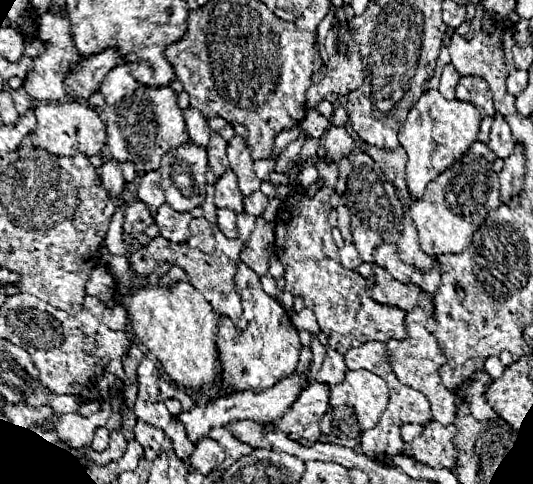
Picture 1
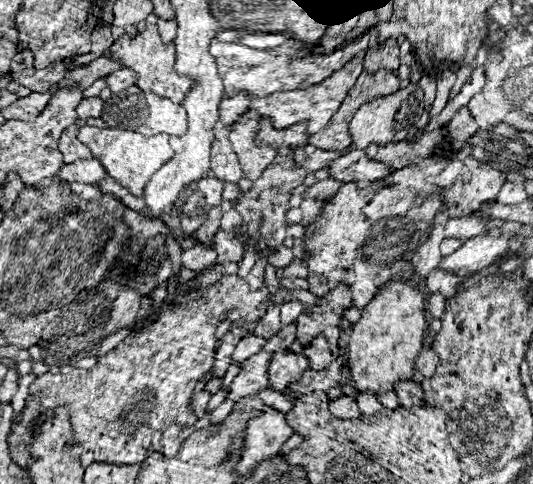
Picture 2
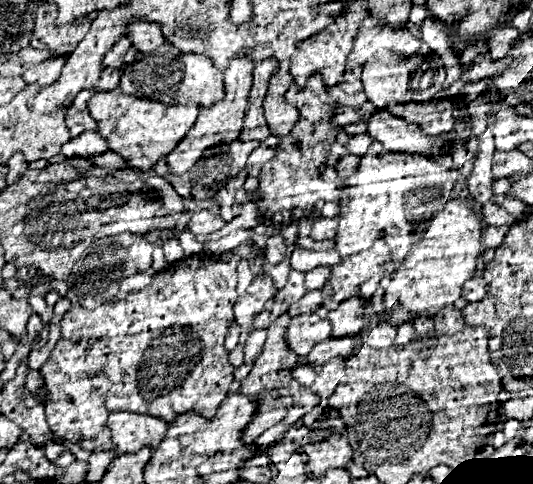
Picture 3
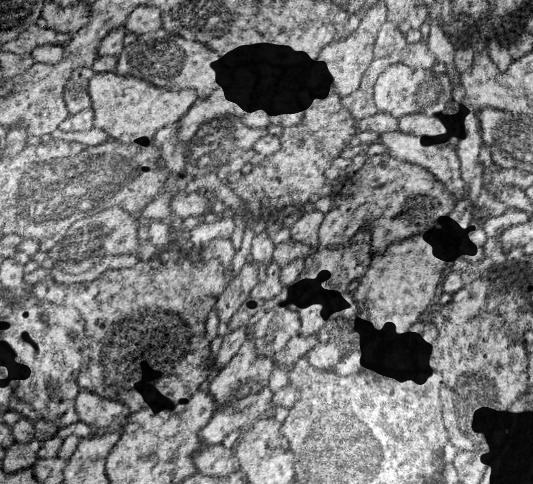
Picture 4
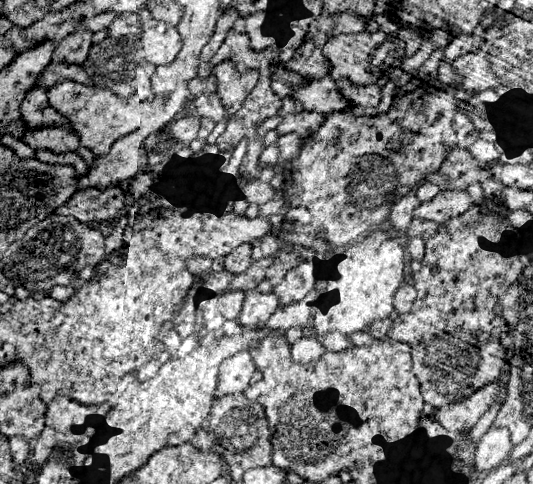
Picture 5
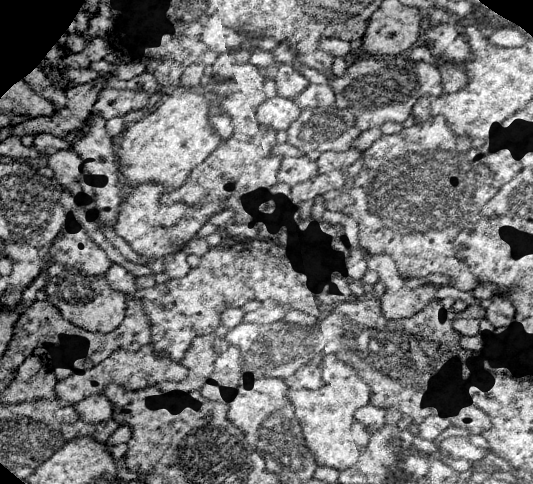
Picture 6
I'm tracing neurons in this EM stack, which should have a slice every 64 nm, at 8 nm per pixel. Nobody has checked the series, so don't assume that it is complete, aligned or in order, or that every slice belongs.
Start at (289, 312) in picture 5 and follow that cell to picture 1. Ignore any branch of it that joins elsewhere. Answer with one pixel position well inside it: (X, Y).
(148, 191)

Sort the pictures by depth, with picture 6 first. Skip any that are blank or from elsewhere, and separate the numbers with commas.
6, 1, 4, 3, 2, 5

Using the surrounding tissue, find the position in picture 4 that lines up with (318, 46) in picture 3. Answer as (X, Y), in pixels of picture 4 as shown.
(337, 57)

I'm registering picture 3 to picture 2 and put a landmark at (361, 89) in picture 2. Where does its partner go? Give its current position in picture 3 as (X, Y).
(366, 44)

